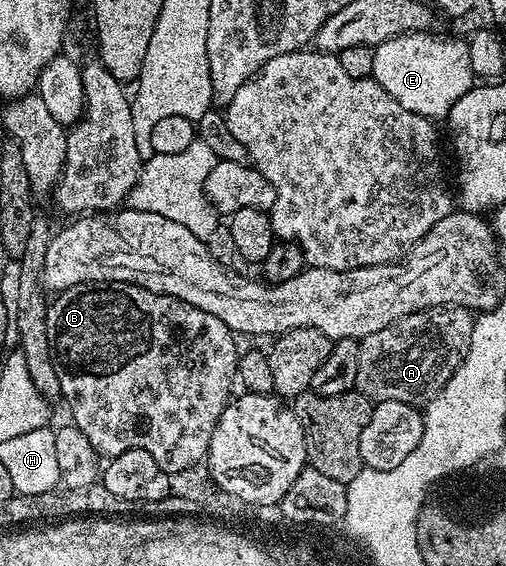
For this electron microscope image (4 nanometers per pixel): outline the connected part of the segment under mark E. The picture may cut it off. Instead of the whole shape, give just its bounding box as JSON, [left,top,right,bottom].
[372,30,476,118]

